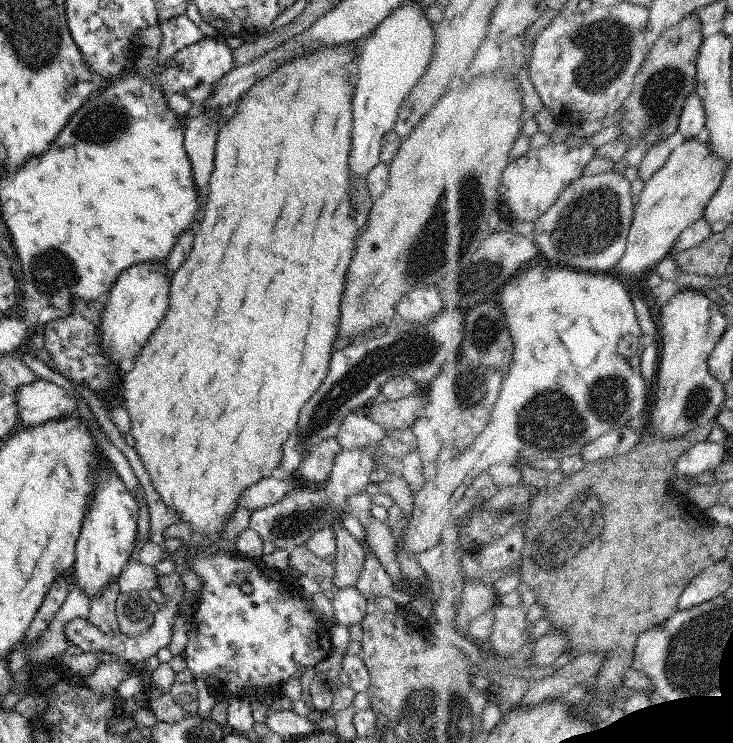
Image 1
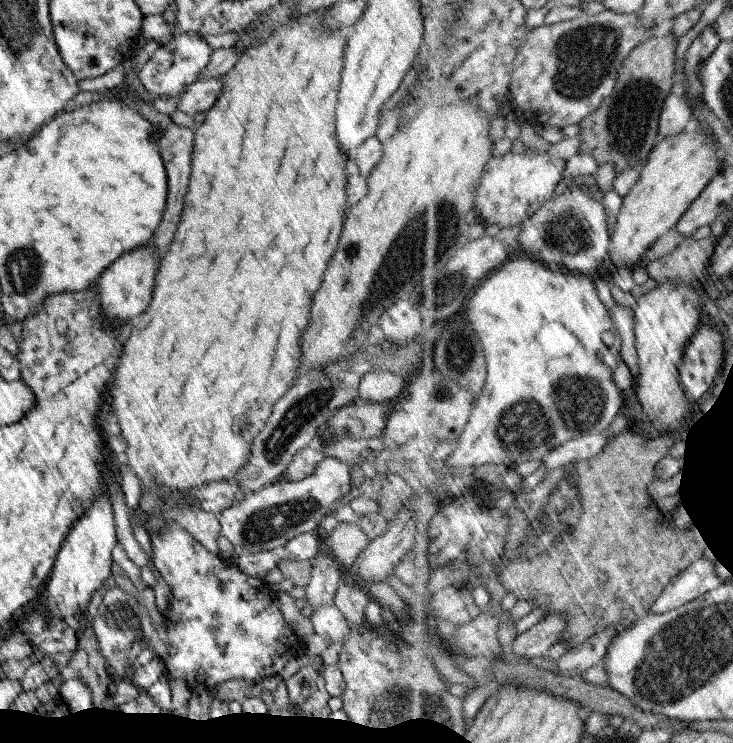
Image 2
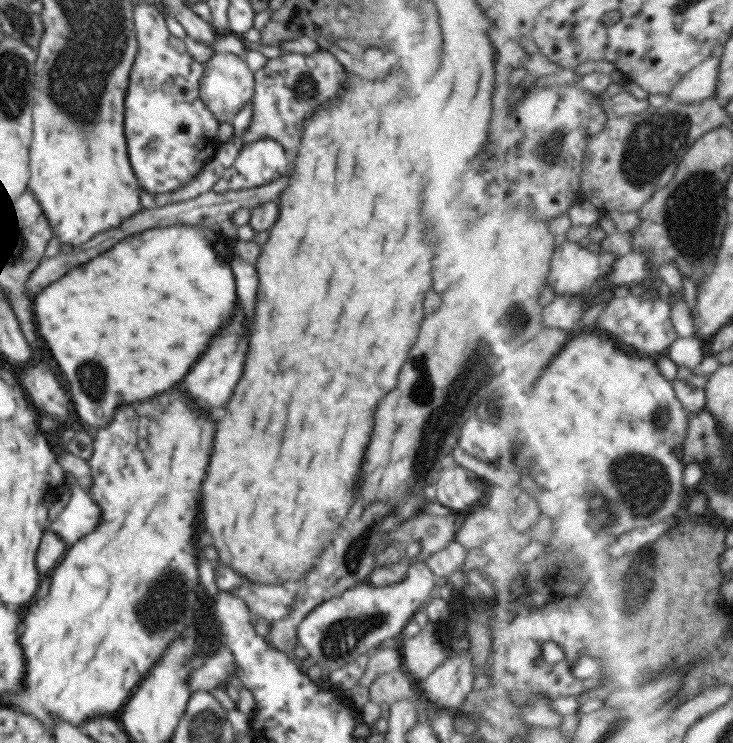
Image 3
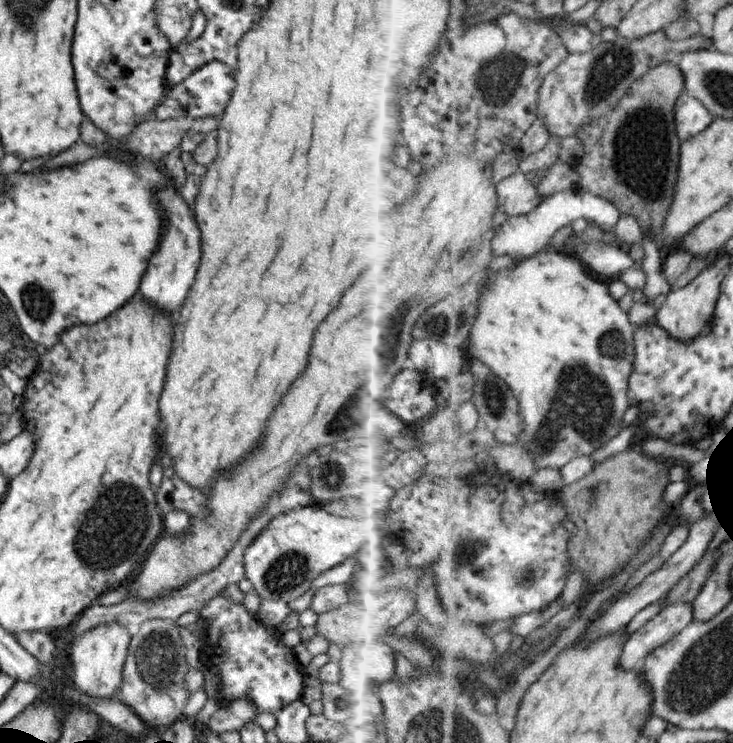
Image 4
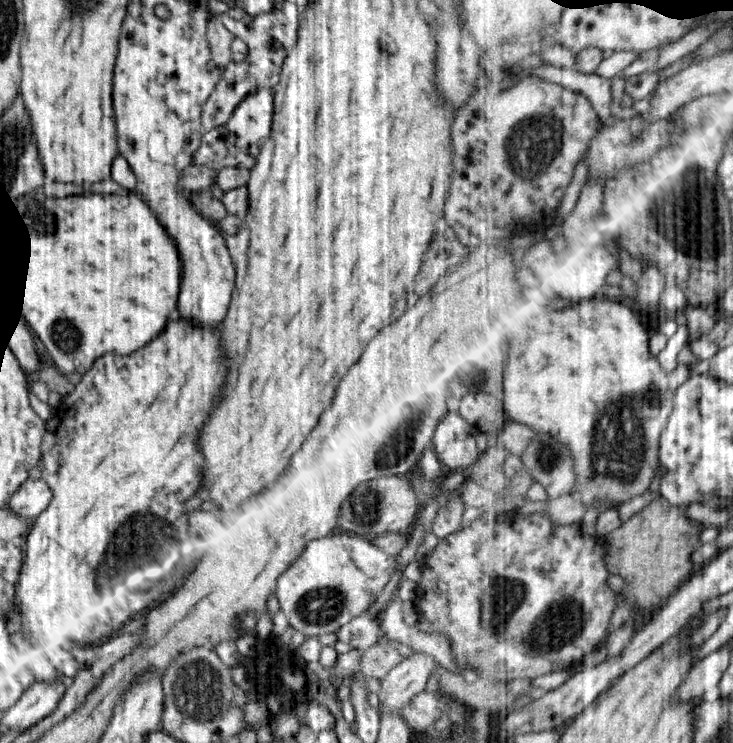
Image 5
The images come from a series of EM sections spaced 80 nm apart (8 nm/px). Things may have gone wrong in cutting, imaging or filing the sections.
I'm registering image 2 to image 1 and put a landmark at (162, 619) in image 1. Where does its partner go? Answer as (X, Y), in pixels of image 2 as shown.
(137, 621)

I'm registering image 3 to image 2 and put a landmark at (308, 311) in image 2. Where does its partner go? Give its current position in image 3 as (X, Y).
(384, 420)

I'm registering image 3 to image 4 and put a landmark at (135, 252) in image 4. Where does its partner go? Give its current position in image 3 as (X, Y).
(189, 325)

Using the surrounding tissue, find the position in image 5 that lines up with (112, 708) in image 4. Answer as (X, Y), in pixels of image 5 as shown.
(146, 733)

